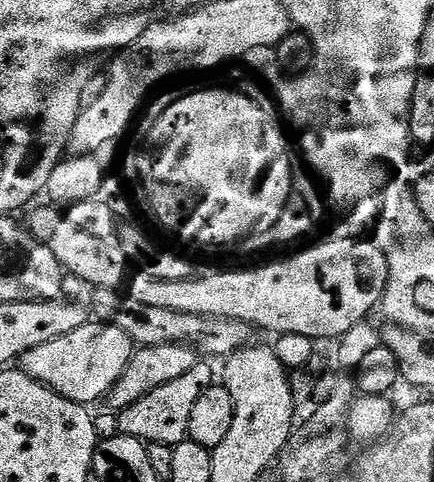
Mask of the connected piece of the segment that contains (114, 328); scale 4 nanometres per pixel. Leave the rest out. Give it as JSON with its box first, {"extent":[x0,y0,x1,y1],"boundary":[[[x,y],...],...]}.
{"extent":[18,322,133,406],"boundary":[[[89,322],[70,334],[62,334],[62,338],[54,338],[54,342],[44,342],[42,346],[34,346],[34,350],[26,350],[18,364],[30,378],[62,394],[62,398],[92,406],[95,400],[103,401],[122,378],[133,351],[132,339],[117,324]]]}

